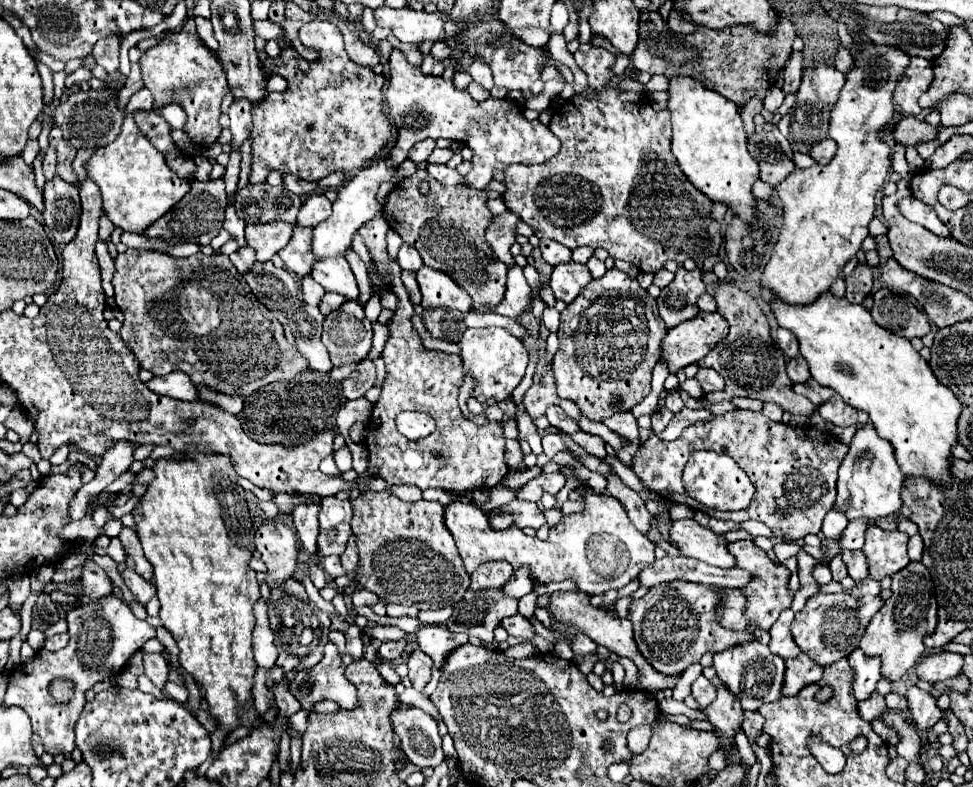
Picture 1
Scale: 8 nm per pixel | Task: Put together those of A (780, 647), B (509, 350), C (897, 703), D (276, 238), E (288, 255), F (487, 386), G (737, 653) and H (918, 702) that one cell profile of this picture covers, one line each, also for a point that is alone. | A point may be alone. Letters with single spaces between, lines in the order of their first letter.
A
B F
C
D
E
G
H

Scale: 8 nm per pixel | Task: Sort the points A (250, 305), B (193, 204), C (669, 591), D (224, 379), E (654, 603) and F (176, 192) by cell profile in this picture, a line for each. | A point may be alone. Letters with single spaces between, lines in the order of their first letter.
A D
B
C E
F

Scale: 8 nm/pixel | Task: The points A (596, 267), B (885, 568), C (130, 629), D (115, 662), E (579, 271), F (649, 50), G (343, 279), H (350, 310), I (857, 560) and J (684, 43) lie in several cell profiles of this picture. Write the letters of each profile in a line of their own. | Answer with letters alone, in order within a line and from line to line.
A
B
C D
E
F J
G
H
I

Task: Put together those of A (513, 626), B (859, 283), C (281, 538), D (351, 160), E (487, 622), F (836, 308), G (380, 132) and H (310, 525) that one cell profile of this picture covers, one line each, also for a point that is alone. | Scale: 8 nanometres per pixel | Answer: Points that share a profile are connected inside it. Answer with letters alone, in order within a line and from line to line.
A
B
C
D G
E
F
H

